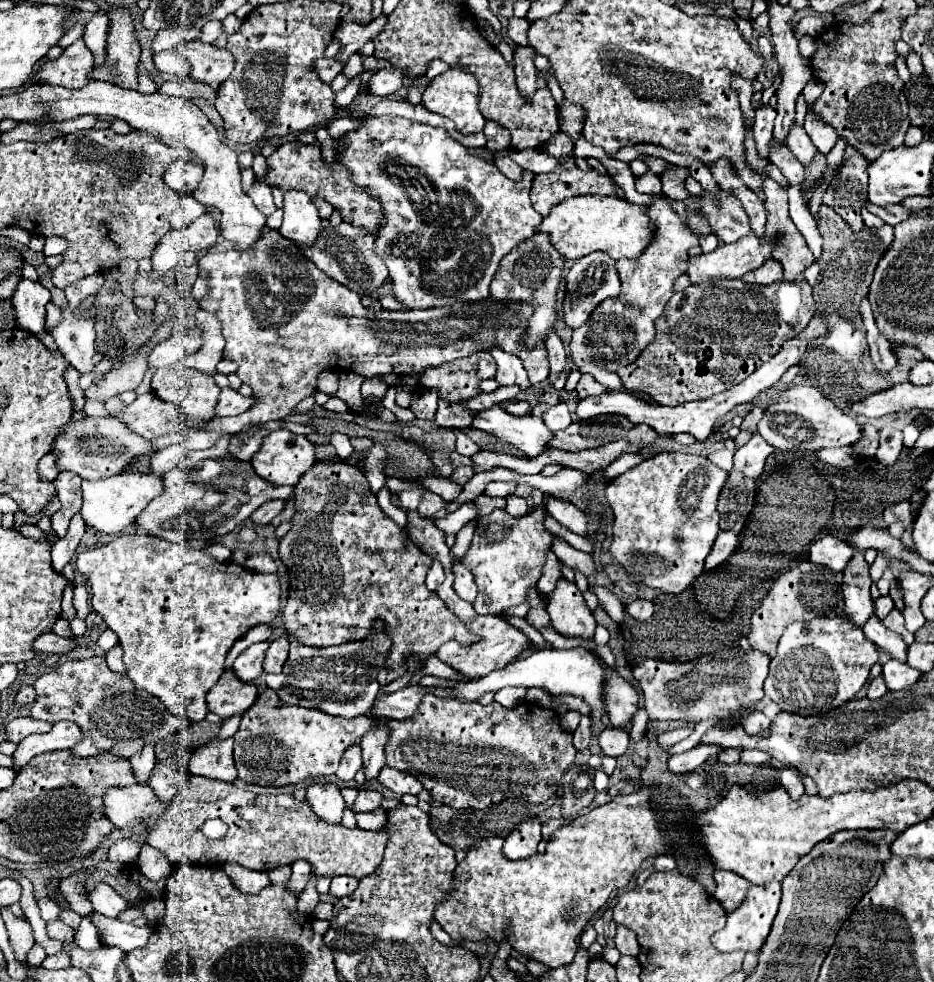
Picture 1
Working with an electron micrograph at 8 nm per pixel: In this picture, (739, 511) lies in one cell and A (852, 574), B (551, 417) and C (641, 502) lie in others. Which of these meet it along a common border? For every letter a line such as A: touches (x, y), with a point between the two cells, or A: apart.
A: apart
B: apart
C: touches (718, 499)

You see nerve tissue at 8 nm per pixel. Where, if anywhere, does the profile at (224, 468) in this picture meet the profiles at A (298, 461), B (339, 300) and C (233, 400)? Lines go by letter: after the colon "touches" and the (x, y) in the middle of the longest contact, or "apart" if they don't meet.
A: touches (268, 479)
B: touches (208, 447)
C: apart

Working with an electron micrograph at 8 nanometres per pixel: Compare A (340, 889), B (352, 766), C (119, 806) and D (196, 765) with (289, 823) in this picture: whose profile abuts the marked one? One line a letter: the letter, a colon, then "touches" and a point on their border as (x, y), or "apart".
A: touches (346, 875)
B: apart
C: touches (164, 813)
D: touches (209, 777)

